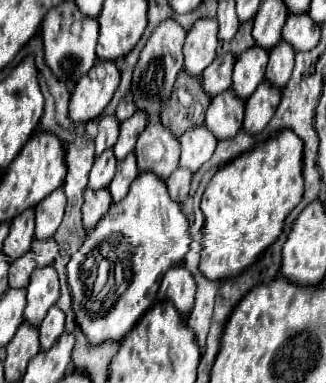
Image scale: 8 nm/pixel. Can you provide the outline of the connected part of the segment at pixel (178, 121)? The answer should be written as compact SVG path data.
M180 71L176 79L172 97L162 103L160 123L168 125L168 129L182 137L190 127L204 125L204 113L208 109L210 95L204 93L200 77L188 77L188 73Z

